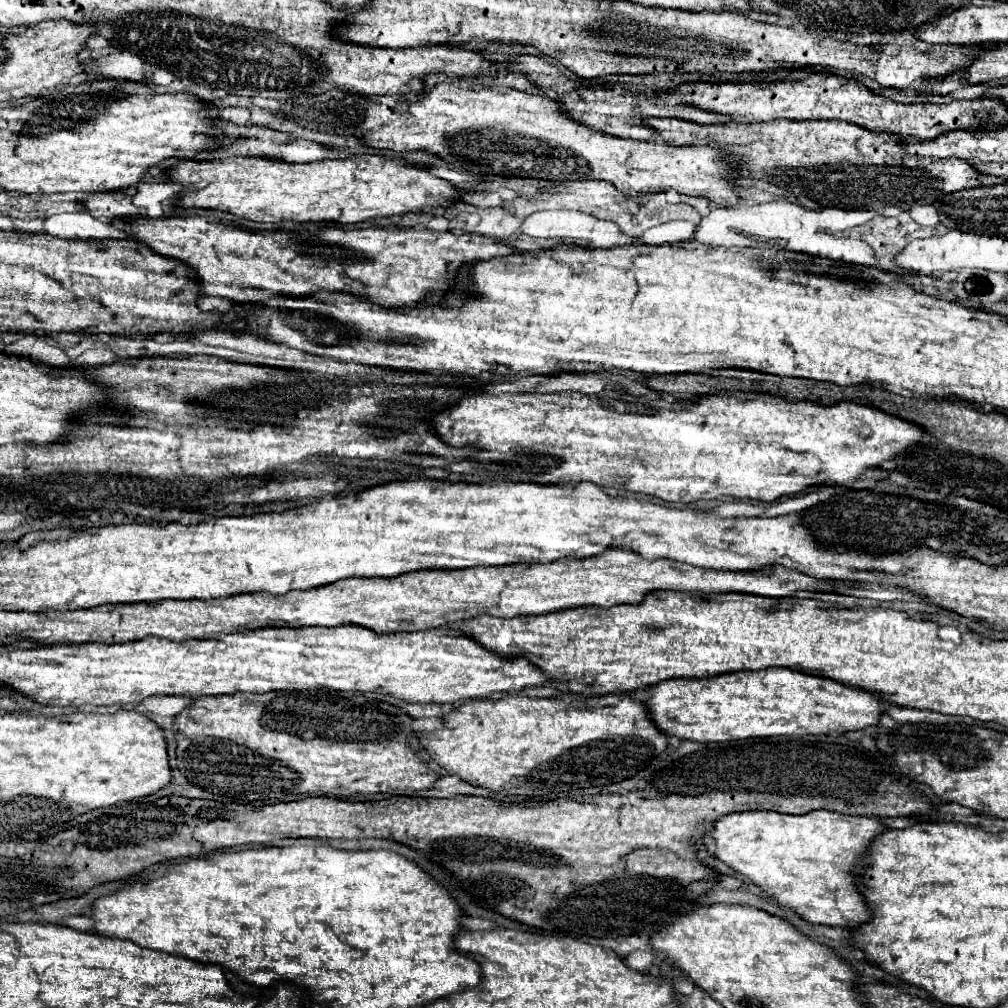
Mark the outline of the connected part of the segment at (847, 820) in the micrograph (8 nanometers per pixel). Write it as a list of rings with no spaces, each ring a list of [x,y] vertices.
[[[812,810],[808,814],[802,816],[788,816],[788,814],[778,814],[778,812],[732,812],[726,814],[724,818],[718,818],[710,830],[710,838],[714,840],[714,858],[718,858],[720,862],[724,862],[734,874],[748,878],[752,884],[756,884],[766,896],[774,898],[774,902],[782,908],[788,908],[792,912],[796,912],[798,916],[802,916],[806,922],[812,924],[828,924],[828,926],[858,926],[862,922],[866,922],[870,918],[870,910],[866,904],[862,904],[862,896],[856,888],[856,876],[852,874],[852,866],[856,866],[858,858],[866,854],[866,846],[872,842],[872,838],[876,834],[882,834],[886,828],[880,824],[880,818],[870,818],[870,816],[846,816],[846,814],[838,814],[838,812],[828,812],[828,810]]]

